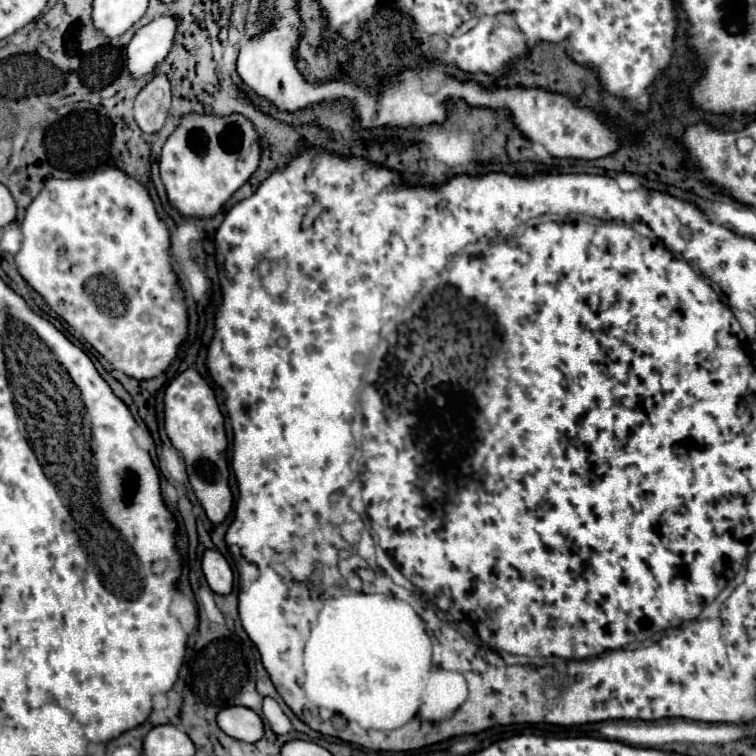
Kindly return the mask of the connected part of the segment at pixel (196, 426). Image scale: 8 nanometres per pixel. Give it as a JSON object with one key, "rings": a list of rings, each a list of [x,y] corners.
{"rings":[[[187,369],[175,377],[165,389],[165,431],[171,443],[183,453],[189,473],[189,483],[201,501],[211,523],[219,525],[233,509],[233,493],[229,489],[227,465],[227,433],[215,391],[195,371]]]}

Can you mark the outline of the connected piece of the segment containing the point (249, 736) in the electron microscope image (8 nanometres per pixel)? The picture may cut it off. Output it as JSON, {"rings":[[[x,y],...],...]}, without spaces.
{"rings":[[[227,707],[217,715],[219,727],[233,739],[245,743],[257,743],[265,735],[265,725],[261,717],[247,707]]]}

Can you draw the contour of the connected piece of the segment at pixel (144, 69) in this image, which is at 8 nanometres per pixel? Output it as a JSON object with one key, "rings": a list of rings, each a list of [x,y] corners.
{"rings":[[[161,15],[141,27],[127,47],[127,67],[133,77],[153,73],[153,69],[167,57],[177,35],[179,17]]]}

